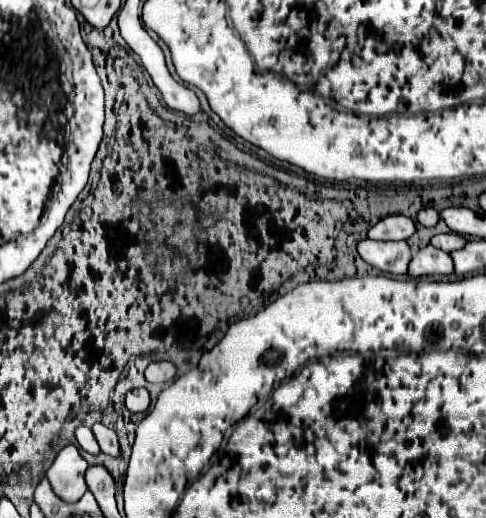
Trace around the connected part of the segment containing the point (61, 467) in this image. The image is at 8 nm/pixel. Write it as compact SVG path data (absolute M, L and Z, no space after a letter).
M68 444L54 458L52 466L46 470L46 476L54 488L54 492L68 502L76 502L86 492L84 472L88 462L80 456L78 448Z

